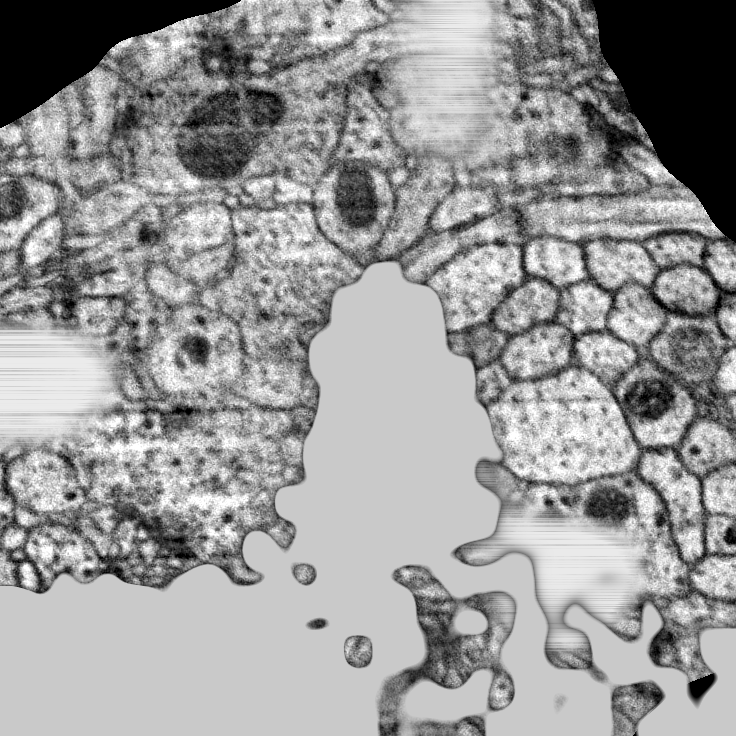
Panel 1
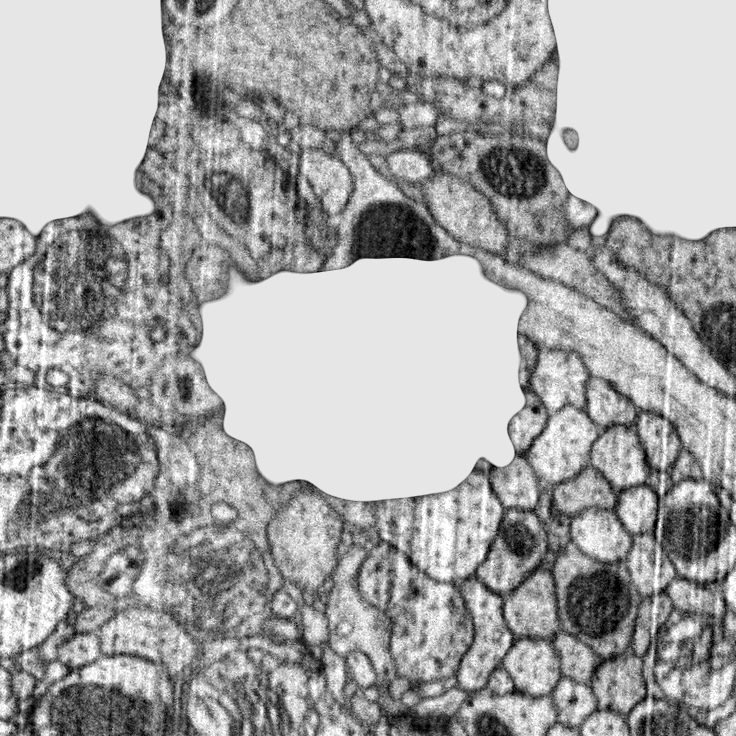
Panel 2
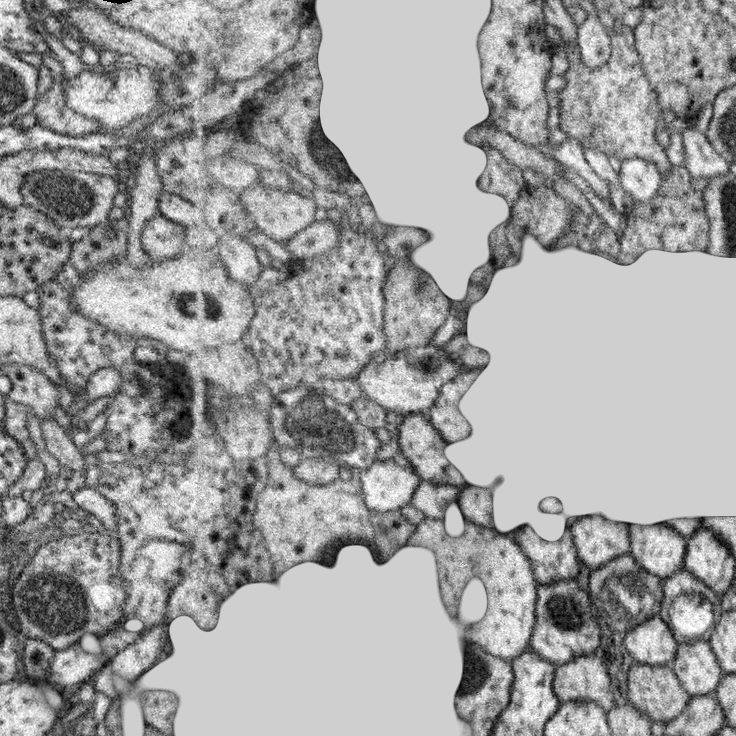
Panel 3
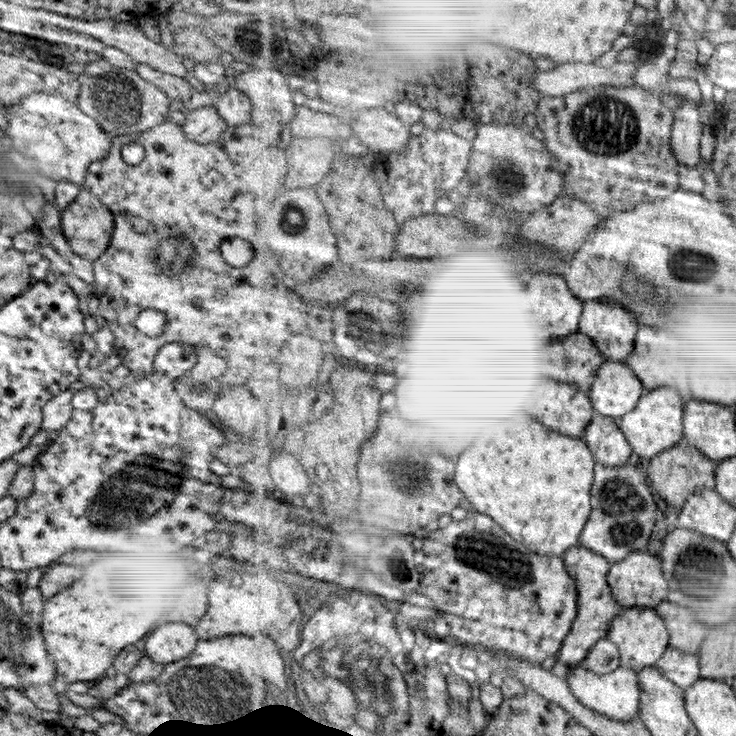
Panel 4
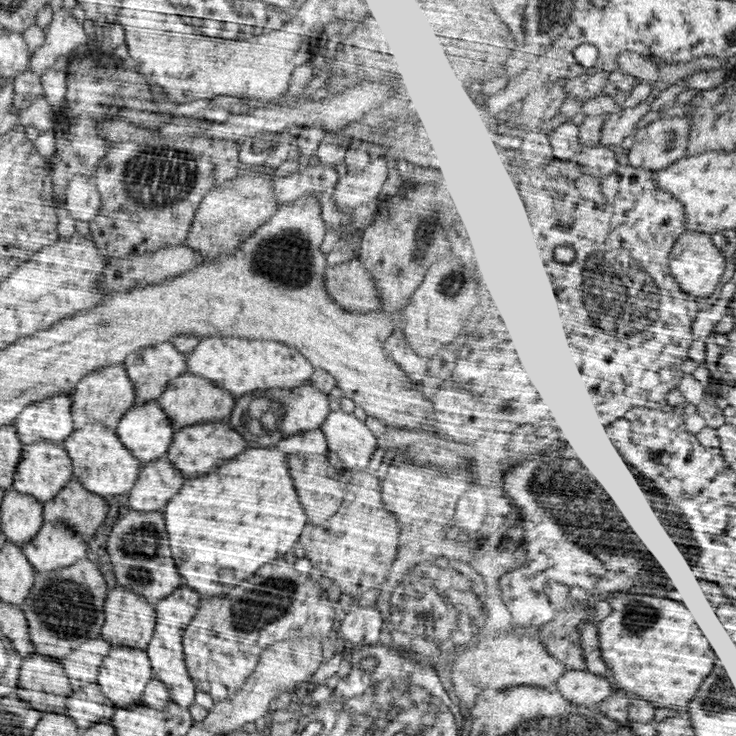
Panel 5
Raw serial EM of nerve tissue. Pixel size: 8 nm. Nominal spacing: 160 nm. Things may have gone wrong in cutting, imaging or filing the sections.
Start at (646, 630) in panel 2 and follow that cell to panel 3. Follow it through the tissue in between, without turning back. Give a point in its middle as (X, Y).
(704, 718)

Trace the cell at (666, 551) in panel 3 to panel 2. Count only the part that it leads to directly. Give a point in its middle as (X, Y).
(620, 454)

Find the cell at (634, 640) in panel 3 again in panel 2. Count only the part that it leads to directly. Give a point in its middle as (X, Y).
(599, 533)

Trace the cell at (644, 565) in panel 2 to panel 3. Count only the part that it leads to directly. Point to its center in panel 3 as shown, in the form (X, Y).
(697, 664)

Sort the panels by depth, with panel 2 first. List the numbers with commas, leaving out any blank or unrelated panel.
2, 5, 4, 1, 3

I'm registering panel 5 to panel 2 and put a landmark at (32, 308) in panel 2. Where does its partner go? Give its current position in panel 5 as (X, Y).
(666, 326)

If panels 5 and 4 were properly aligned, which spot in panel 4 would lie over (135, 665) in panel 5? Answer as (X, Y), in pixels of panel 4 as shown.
(625, 622)

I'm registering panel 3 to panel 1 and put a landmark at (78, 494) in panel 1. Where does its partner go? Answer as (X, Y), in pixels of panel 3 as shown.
(34, 363)

